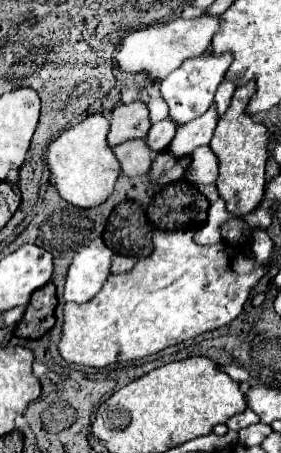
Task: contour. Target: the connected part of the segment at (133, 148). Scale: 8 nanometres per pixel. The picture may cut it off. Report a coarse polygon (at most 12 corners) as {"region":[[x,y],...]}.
{"region":[[144,138],[114,146],[122,172],[144,176],[154,160]]}

